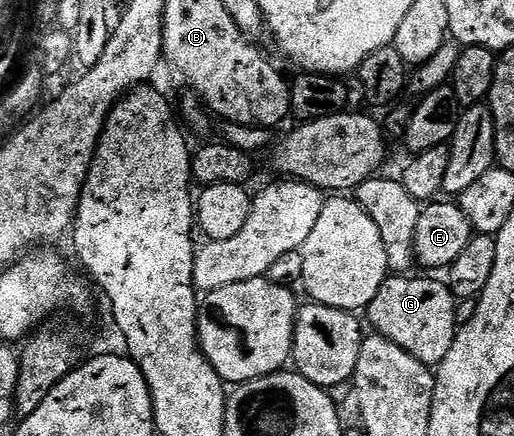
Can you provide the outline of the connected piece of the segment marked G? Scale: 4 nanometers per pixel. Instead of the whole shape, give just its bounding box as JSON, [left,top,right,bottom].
[367,275,459,367]

